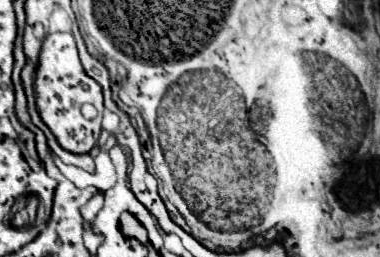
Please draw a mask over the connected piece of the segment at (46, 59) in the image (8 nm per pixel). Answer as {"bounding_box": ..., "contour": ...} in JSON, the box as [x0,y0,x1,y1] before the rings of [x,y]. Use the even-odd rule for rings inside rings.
{"bounding_box":[33,34,103,154],"contour":[[[47,34],[39,52],[39,66],[35,70],[33,88],[41,120],[55,134],[57,142],[67,152],[87,154],[97,144],[101,134],[103,92],[101,86],[85,74],[73,34]],[[87,108],[91,108],[91,112]]]}

